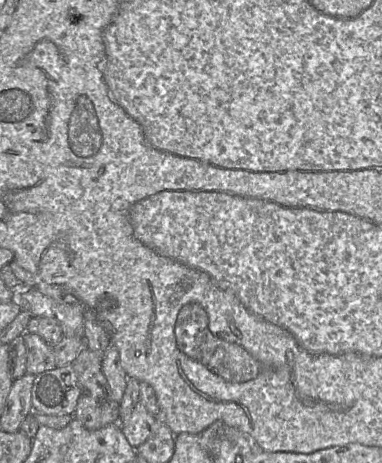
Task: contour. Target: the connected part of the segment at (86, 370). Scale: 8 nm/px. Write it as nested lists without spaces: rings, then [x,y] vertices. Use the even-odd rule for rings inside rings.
[[[82,347],[71,364],[80,387],[73,416],[87,430],[97,430],[119,423],[119,403],[114,400],[102,372],[102,358],[87,347]]]

